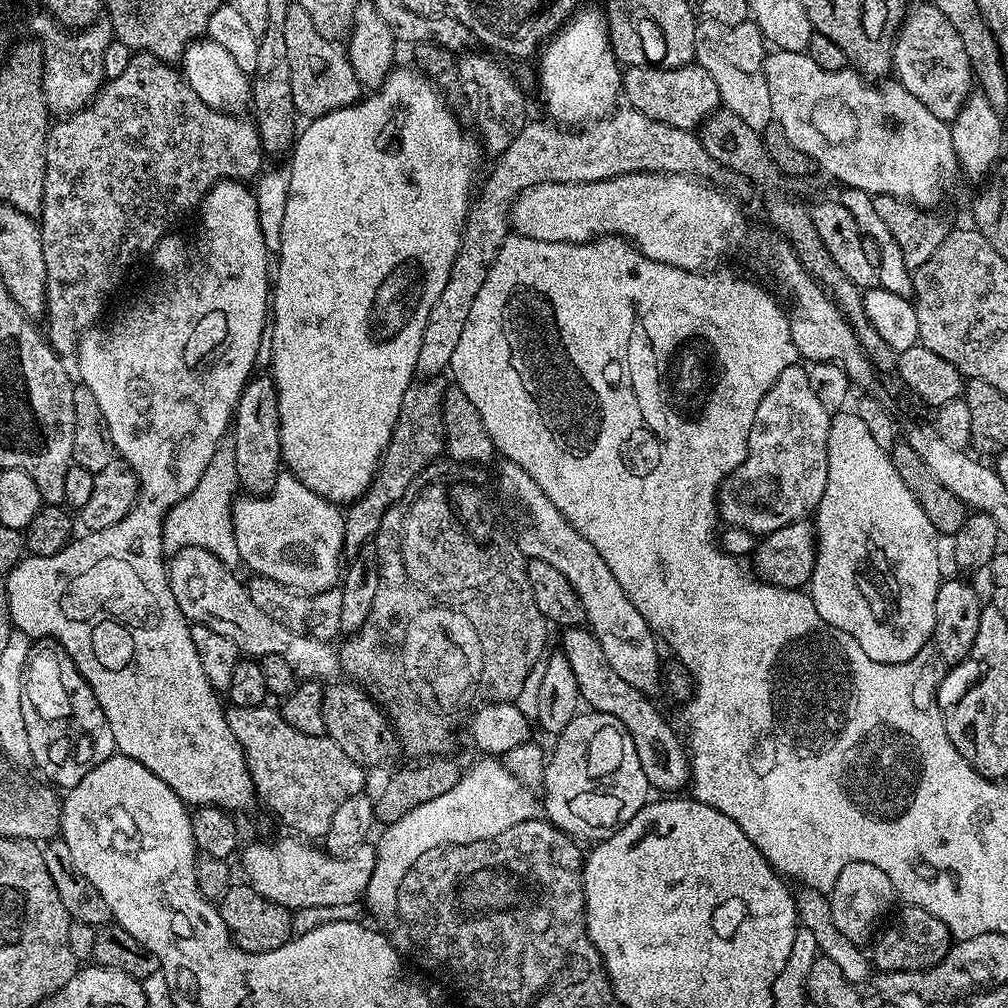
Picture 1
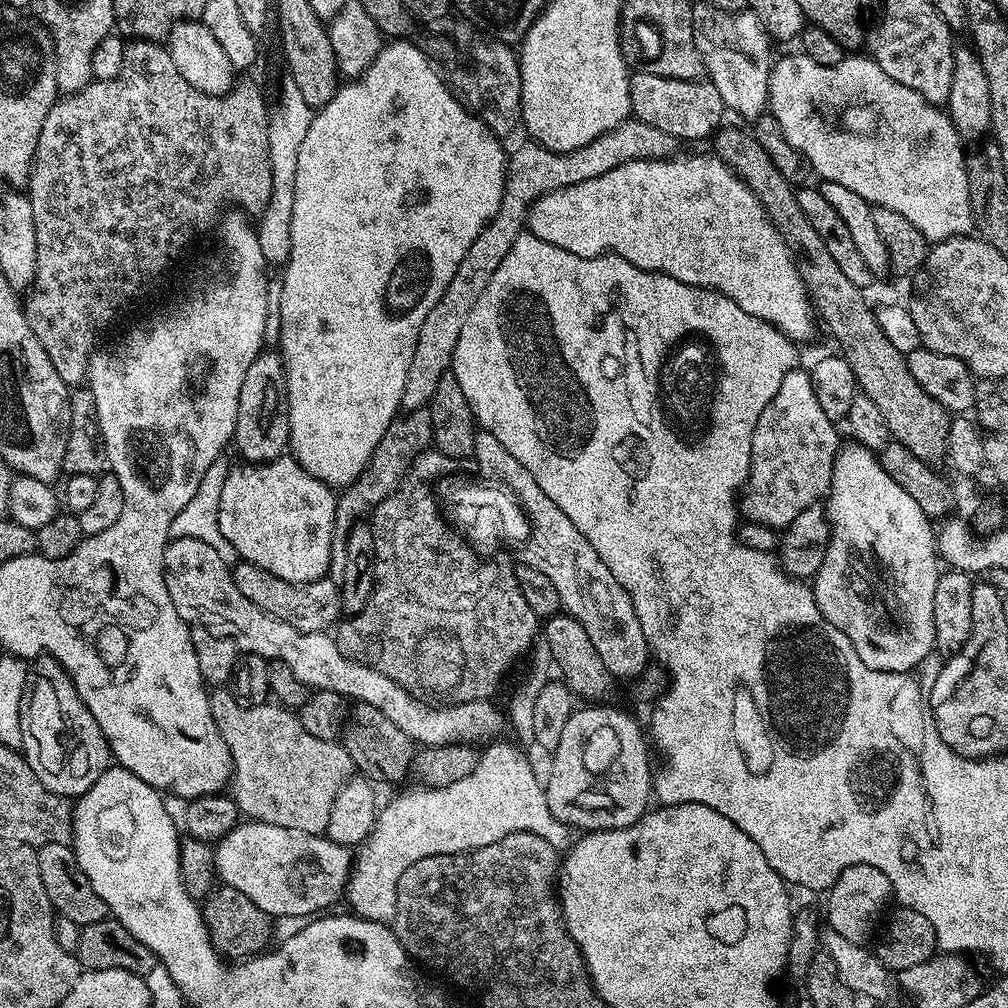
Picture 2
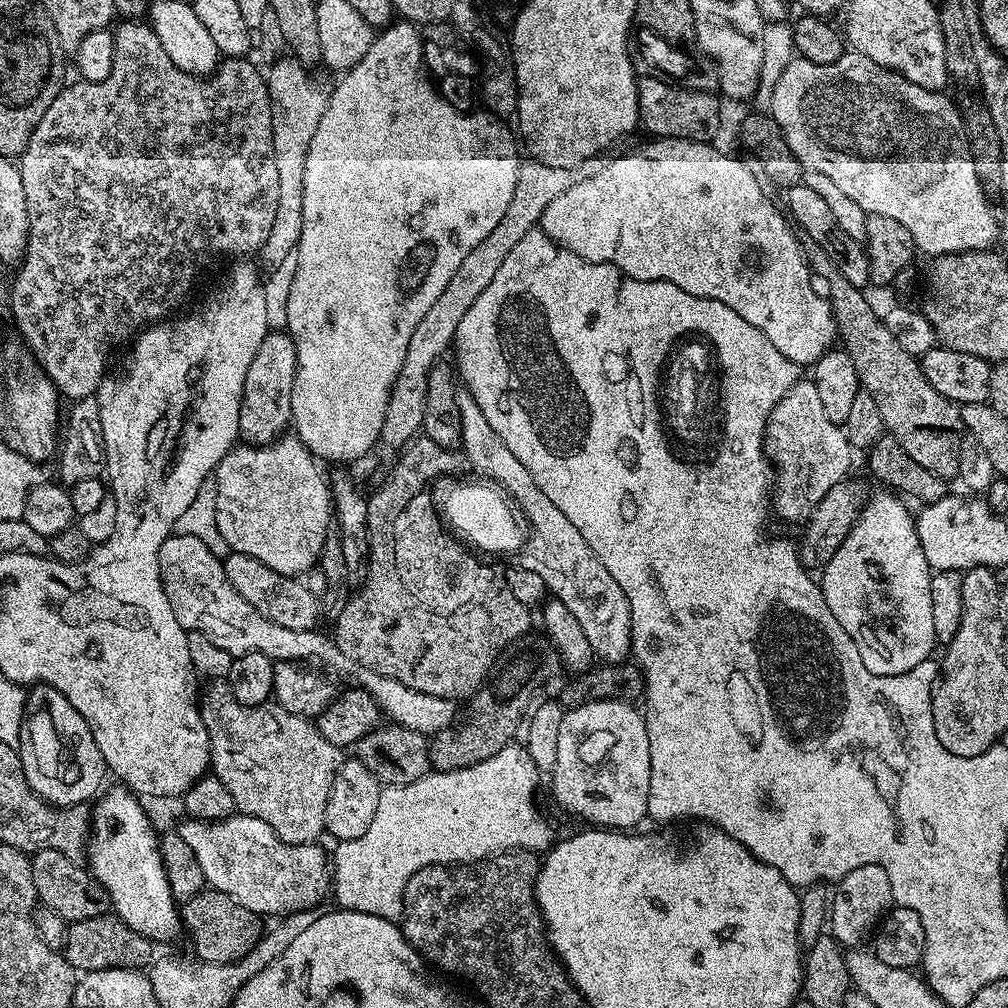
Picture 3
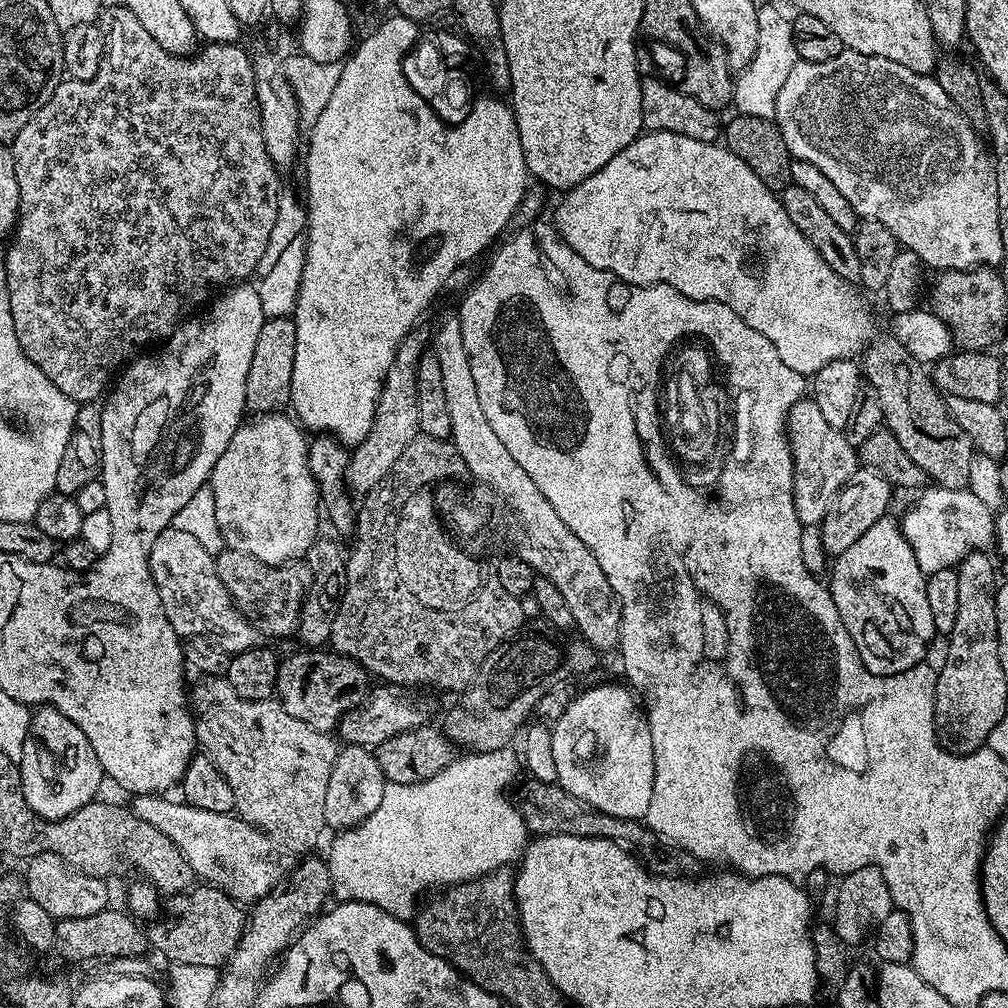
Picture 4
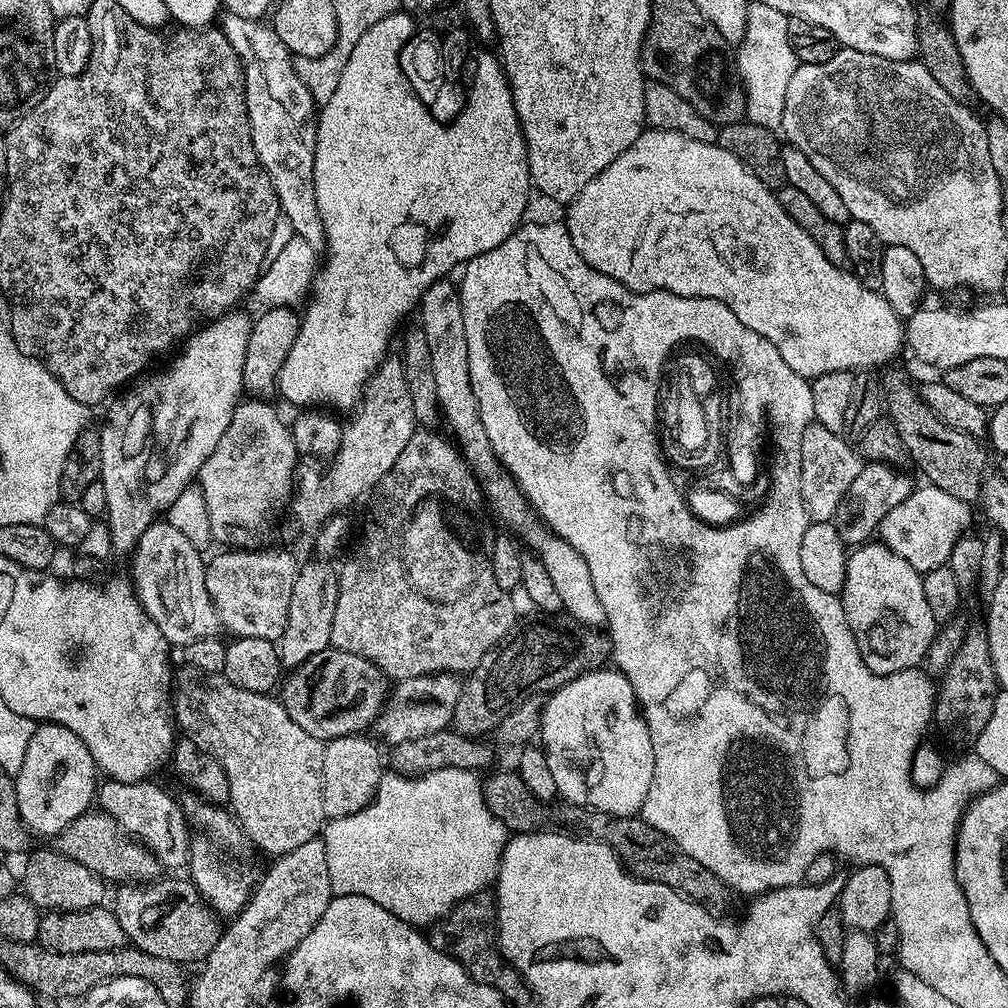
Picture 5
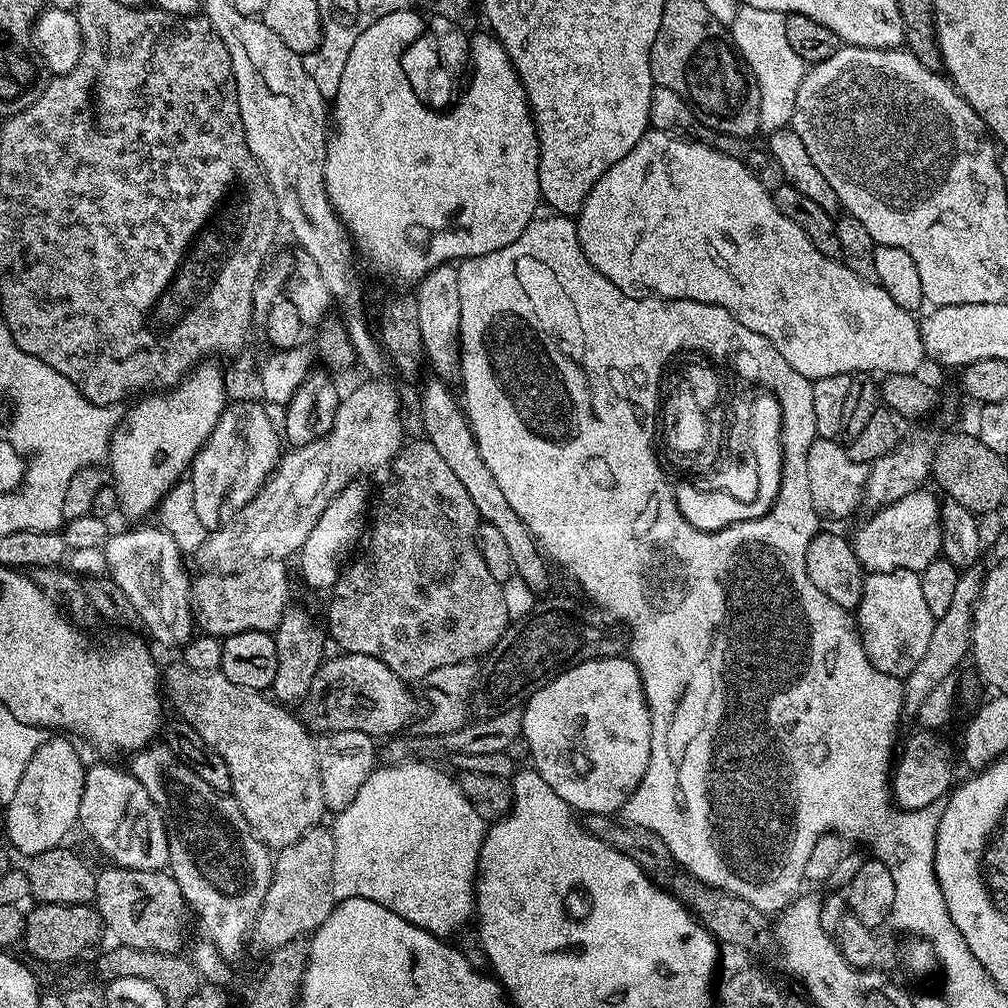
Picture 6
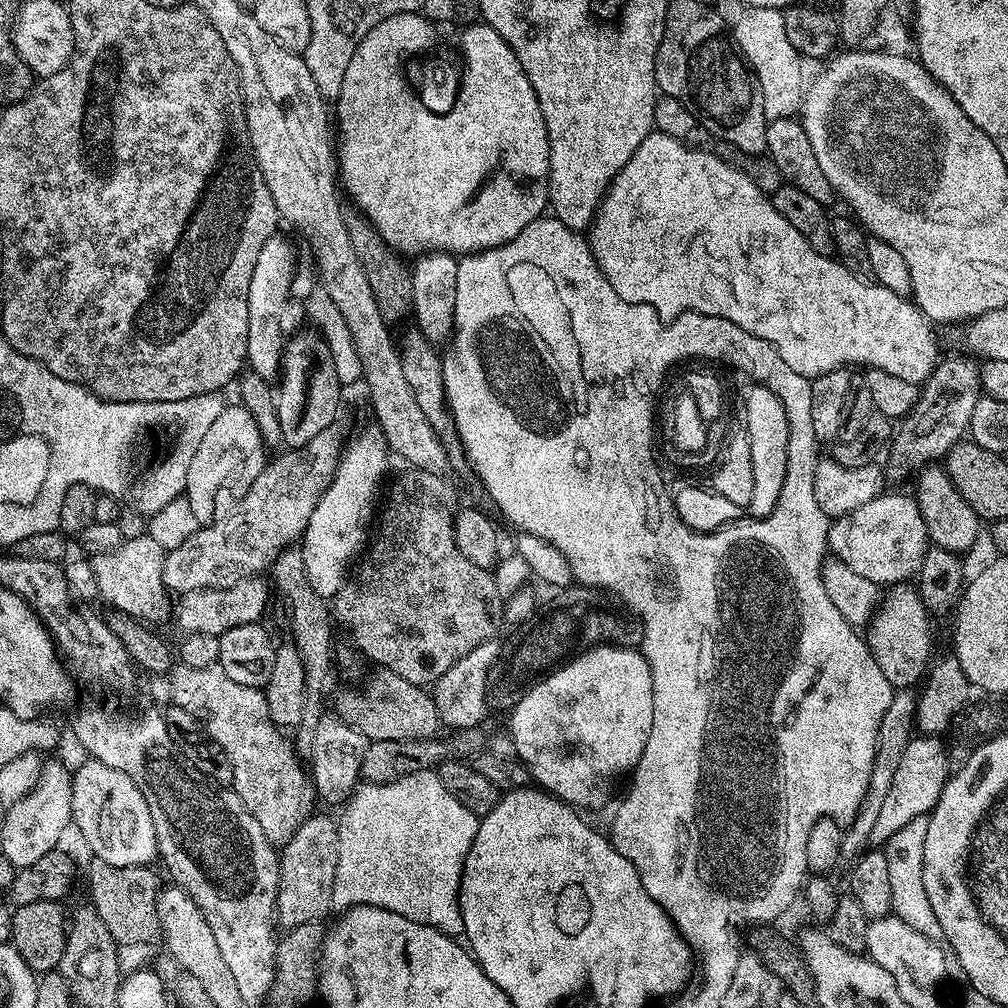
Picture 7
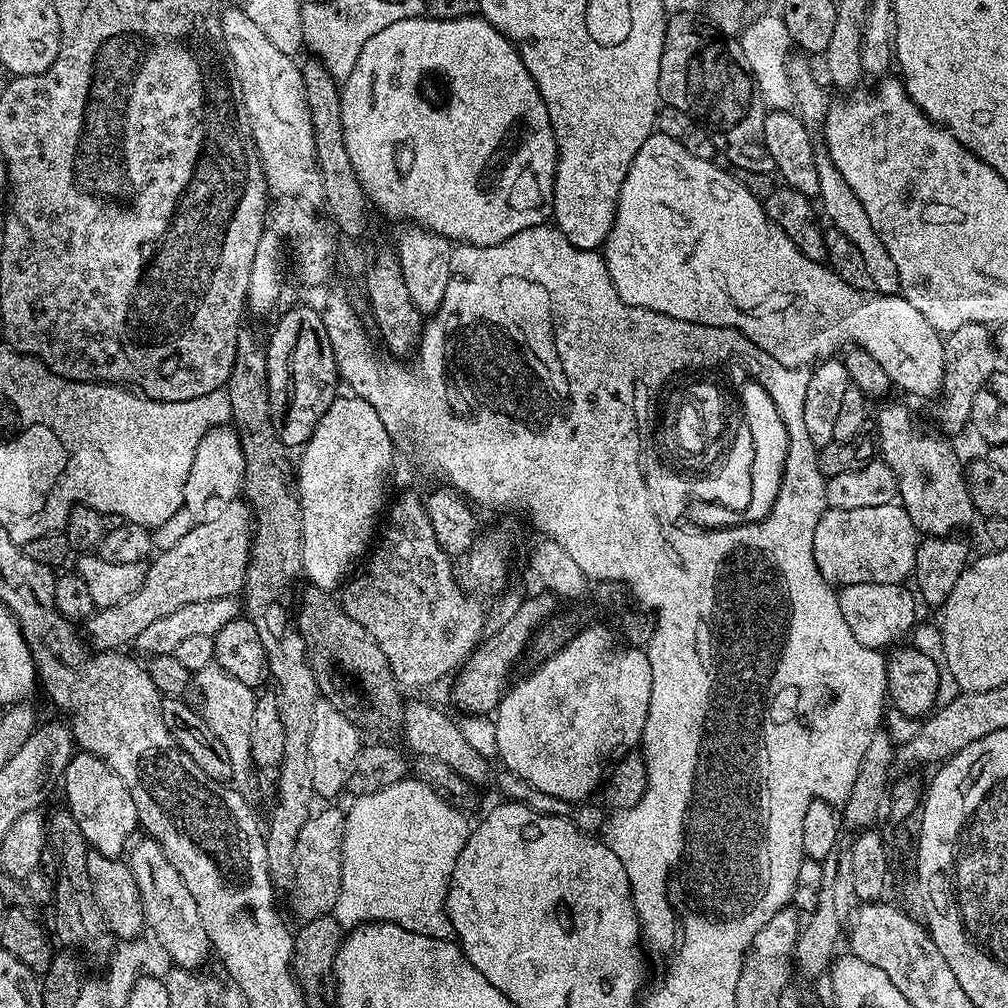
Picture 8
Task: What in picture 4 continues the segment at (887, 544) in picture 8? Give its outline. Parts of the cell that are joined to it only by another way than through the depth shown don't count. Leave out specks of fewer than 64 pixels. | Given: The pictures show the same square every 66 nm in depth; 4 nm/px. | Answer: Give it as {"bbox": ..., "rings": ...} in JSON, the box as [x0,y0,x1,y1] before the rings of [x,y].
{"bbox":[899,486,994,574],"rings":[[[939,486],[925,487],[917,496],[920,497],[909,506],[908,513],[905,514],[904,520],[899,521],[899,526],[906,542],[910,544],[910,550],[914,550],[914,558],[918,562],[918,566],[926,574],[955,568],[969,550],[988,550],[993,547],[994,512],[993,509],[986,506],[986,502],[982,502],[982,498],[977,498],[967,488],[942,488]]]}

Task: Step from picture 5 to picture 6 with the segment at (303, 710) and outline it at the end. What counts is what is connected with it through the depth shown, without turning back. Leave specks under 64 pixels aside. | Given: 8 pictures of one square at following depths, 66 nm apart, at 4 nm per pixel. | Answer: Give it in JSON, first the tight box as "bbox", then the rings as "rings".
{"bbox":[298,652,417,738],"rings":[[[353,652],[336,655],[340,656],[329,655],[321,663],[308,693],[298,705],[298,716],[305,728],[316,734],[354,730],[373,738],[391,738],[405,731],[404,724],[417,719],[417,693],[415,696],[406,681],[394,674],[386,662]]]}

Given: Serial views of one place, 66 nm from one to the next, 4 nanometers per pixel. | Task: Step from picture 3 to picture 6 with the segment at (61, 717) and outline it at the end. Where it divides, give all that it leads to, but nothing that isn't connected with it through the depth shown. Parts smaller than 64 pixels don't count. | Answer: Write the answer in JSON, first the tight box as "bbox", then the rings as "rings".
{"bbox":[4,739,86,858],"rings":[[[45,739],[44,745],[30,758],[14,798],[6,801],[8,808],[4,812],[4,828],[8,831],[7,843],[13,849],[31,858],[51,848],[61,847],[65,843],[64,835],[77,827],[80,819],[80,792],[84,789],[86,764],[80,761],[71,739]]]}

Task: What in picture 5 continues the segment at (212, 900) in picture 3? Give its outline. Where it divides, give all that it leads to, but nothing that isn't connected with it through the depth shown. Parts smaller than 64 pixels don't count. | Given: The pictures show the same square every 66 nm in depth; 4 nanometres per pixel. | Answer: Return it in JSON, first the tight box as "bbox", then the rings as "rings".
{"bbox":[114,878,221,966],"rings":[[[157,878],[143,886],[117,887],[120,889],[116,892],[114,911],[127,943],[181,966],[189,966],[195,960],[203,962],[220,940],[221,921],[187,879],[164,879]]]}

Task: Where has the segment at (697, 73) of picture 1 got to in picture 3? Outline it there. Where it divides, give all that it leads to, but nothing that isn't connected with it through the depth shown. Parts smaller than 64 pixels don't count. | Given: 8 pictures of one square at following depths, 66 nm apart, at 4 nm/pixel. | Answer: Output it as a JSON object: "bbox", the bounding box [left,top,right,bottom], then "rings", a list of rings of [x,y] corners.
{"bbox":[636,76,720,144],"rings":[[[640,76],[636,81],[640,124],[653,137],[669,136],[675,140],[697,140],[700,144],[715,141],[720,132],[720,104],[712,92],[699,92],[693,88],[681,88],[653,76]]]}

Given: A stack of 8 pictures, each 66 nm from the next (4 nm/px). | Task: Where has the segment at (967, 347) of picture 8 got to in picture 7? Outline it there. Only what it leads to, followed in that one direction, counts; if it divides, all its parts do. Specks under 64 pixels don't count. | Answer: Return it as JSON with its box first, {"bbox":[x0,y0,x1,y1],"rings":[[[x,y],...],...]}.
{"bbox":[886,355,982,481],"rings":[[[963,355],[948,356],[945,360],[943,357],[937,363],[919,389],[916,404],[899,421],[887,449],[886,476],[889,481],[904,480],[929,462],[943,461],[952,447],[965,439],[970,417],[974,414],[974,402],[980,400],[982,389],[980,364],[971,355]]]}

